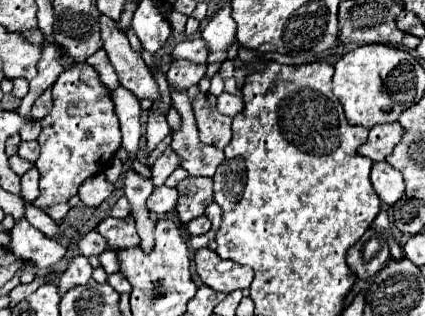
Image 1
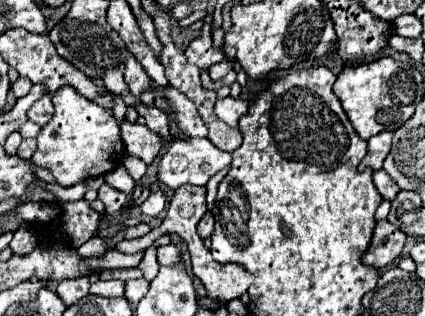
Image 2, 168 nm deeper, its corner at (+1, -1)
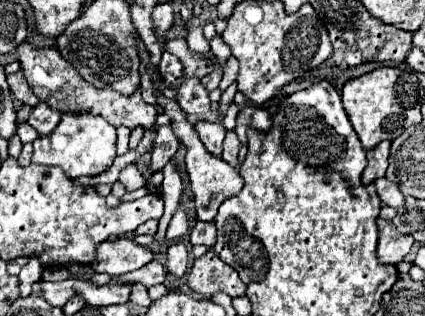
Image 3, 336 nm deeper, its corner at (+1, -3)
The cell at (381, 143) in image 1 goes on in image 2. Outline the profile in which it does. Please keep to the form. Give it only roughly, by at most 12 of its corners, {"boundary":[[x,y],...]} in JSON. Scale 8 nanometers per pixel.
{"boundary":[[380,132],[368,140],[364,168],[380,170],[390,152],[392,132]]}

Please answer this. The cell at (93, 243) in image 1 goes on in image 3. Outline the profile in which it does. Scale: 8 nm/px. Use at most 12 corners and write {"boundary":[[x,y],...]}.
{"boundary":[[214,252],[192,264],[188,286],[206,298],[246,294],[238,272]]}

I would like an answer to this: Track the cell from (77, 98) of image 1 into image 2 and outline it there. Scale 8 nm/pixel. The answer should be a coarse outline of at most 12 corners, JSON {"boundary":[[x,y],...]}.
{"boundary":[[68,86],[32,164],[60,186],[122,162],[120,126]]}

